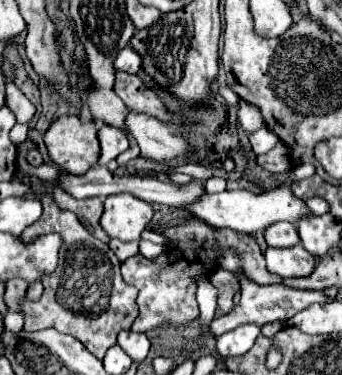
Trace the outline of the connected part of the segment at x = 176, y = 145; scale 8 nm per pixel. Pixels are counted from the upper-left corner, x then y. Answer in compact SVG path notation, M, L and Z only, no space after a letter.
M129 113L125 117L127 133L139 143L141 157L155 159L155 161L171 161L191 151L189 143L175 135L169 125L163 121L143 115L143 113Z

